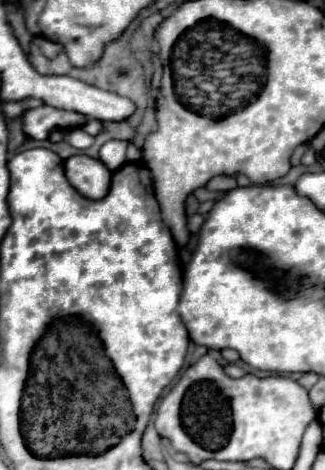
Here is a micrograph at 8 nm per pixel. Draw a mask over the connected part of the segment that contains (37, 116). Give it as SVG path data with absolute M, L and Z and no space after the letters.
M42 104L33 109L28 109L22 115L22 129L32 139L48 139L48 133L52 129L70 129L84 123L84 117L74 111L54 109L54 107Z

